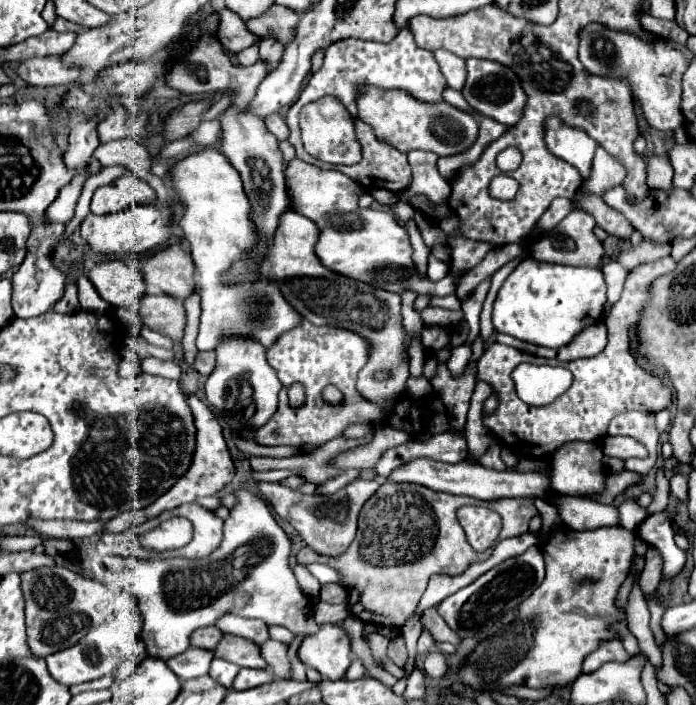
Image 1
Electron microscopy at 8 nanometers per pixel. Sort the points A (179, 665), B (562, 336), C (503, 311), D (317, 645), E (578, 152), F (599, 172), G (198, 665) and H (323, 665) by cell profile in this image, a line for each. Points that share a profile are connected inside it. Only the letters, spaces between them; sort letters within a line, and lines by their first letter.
A G
B C
D H
E
F

